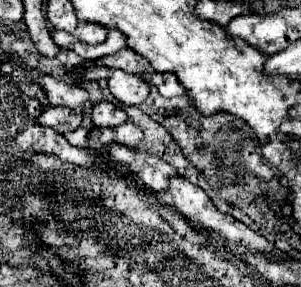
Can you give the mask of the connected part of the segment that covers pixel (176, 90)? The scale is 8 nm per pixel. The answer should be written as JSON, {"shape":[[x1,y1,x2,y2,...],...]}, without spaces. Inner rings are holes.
{"shape":[[150,74,150,80,148,82,152,86,156,86,156,90,162,96,166,96,166,98,186,94,186,90,180,86,180,82,178,82,178,78,174,74]]}

